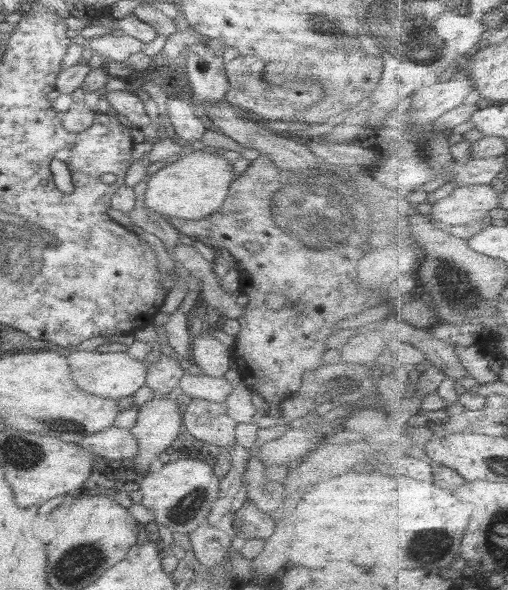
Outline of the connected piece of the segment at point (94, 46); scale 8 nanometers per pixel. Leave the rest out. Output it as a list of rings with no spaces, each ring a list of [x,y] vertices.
[[[112,31],[96,38],[80,40],[79,43],[92,54],[97,54],[109,62],[122,62],[129,55],[144,50],[143,44],[138,39]]]

